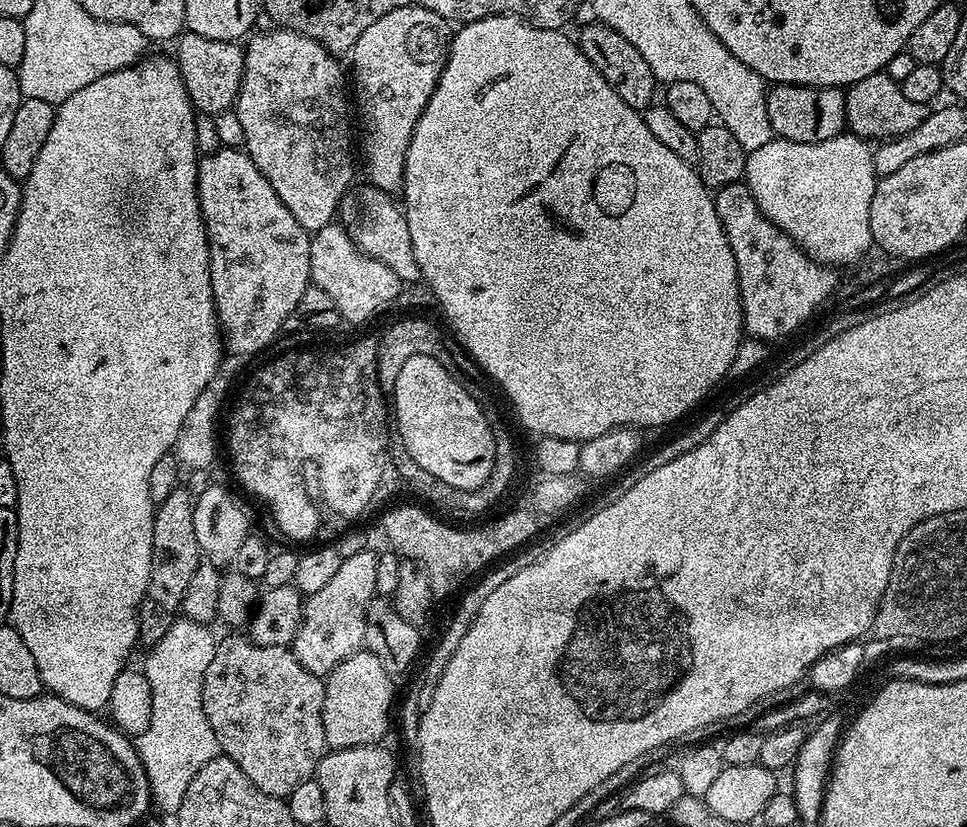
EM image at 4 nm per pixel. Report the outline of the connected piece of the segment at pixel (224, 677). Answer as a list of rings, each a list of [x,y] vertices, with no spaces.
[[[228,634],[225,640],[221,639],[214,650],[214,658],[210,658],[210,666],[206,666],[206,678],[202,682],[202,706],[206,714],[206,722],[210,722],[210,730],[214,730],[214,738],[218,738],[218,746],[221,753],[230,757],[236,763],[238,770],[248,779],[254,787],[262,790],[267,796],[279,796],[287,798],[298,786],[298,782],[306,782],[313,779],[316,767],[321,758],[324,757],[326,745],[324,742],[324,727],[322,726],[322,706],[324,705],[324,680],[319,676],[310,674],[302,662],[288,646],[262,646],[255,644],[251,638],[244,634]]]

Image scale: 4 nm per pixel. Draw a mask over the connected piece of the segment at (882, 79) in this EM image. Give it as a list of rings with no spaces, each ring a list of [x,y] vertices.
[[[884,72],[870,74],[870,78],[862,78],[862,82],[851,85],[844,92],[844,122],[847,131],[869,142],[881,142],[909,134],[922,126],[929,113],[925,105],[910,102],[910,98],[902,94],[899,83],[895,79],[891,80]]]

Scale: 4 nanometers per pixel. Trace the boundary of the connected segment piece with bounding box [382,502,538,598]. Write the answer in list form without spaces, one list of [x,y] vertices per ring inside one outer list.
[[[404,503],[408,504],[400,504],[382,517],[388,548],[405,561],[415,562],[423,568],[428,575],[433,597],[436,598],[452,596],[457,591],[456,596],[465,587],[464,580],[470,579],[475,572],[483,573],[501,558],[523,549],[528,544],[527,540],[536,532],[537,513],[532,510],[527,512],[524,508],[516,508],[498,517],[493,524],[472,528],[476,526],[457,526],[445,522],[419,503]]]

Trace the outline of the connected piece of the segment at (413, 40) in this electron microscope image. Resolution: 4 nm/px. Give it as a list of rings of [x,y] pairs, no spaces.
[[[409,6],[391,10],[379,18],[378,22],[371,23],[352,47],[350,80],[354,85],[354,104],[355,107],[356,104],[360,107],[360,124],[364,127],[364,168],[367,174],[365,177],[369,183],[384,192],[395,193],[403,187],[406,150],[410,150],[414,126],[418,126],[418,118],[422,118],[422,110],[426,110],[426,102],[430,102],[430,94],[434,94],[448,61],[448,28],[449,21],[444,17],[421,6]]]

